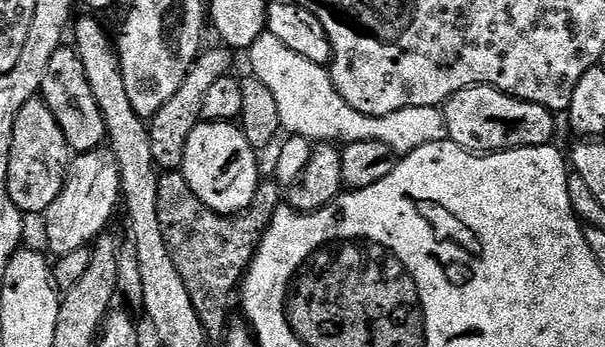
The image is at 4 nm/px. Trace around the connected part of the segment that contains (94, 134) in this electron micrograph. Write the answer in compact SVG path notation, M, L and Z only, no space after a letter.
M60 46L54 57L46 61L46 73L40 82L38 95L44 100L47 114L52 115L54 121L58 121L64 134L63 140L73 152L95 151L100 147L100 142L105 142L103 115L91 91L83 61L79 59L75 46Z

